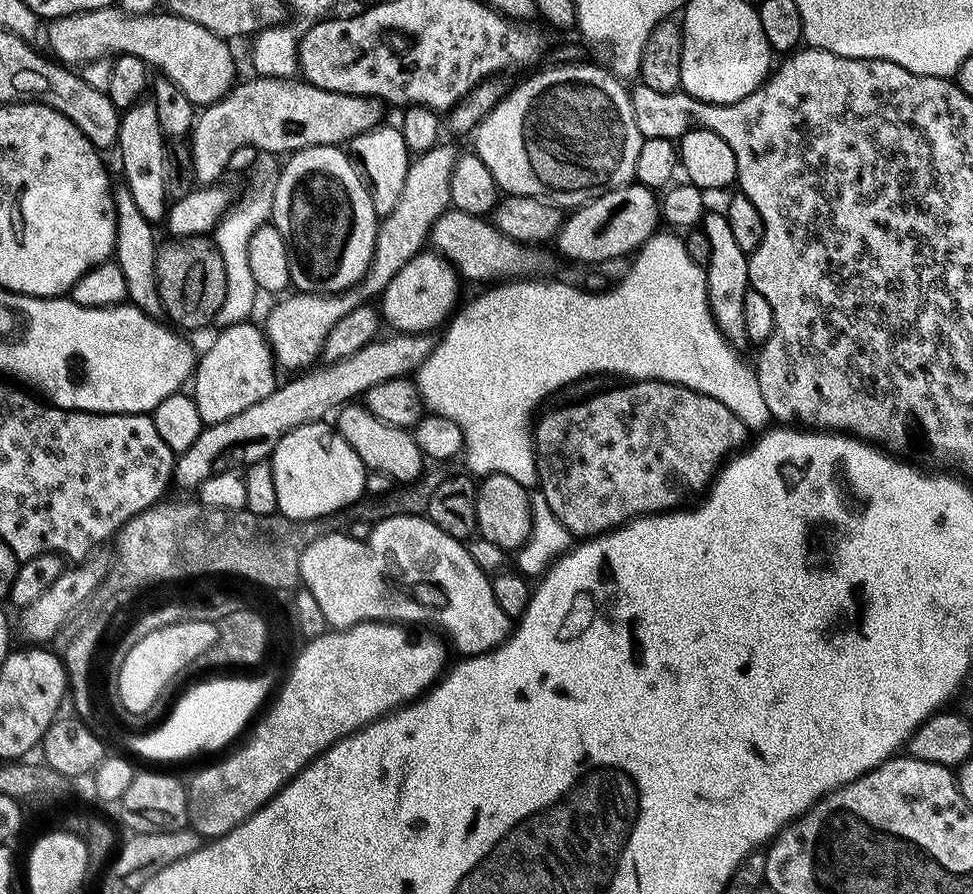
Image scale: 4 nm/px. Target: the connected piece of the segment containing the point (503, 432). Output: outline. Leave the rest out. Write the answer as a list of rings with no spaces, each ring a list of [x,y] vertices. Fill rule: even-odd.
[[[657,234],[652,236],[638,251],[631,257],[632,265],[628,268],[628,273],[616,280],[607,291],[586,292],[581,287],[571,288],[562,285],[556,278],[520,278],[515,282],[504,282],[499,286],[492,286],[489,292],[481,294],[477,300],[472,300],[468,305],[457,311],[451,317],[450,323],[443,329],[444,341],[437,343],[433,347],[431,356],[421,368],[417,368],[414,373],[414,383],[416,389],[420,391],[420,398],[423,407],[429,413],[445,416],[453,420],[464,434],[464,451],[462,460],[468,463],[467,471],[477,477],[493,476],[494,474],[506,474],[514,478],[523,488],[532,490],[538,484],[538,472],[535,467],[512,468],[512,460],[524,460],[533,455],[534,452],[534,432],[530,425],[533,423],[532,411],[558,391],[560,387],[568,383],[574,383],[584,376],[596,376],[600,373],[609,377],[625,376],[623,379],[628,382],[637,380],[664,380],[667,384],[680,384],[683,388],[694,390],[698,394],[706,394],[710,398],[718,398],[722,406],[734,410],[738,418],[750,430],[764,430],[769,427],[772,415],[770,406],[766,406],[766,398],[762,398],[762,390],[758,386],[758,378],[751,367],[744,365],[744,360],[735,352],[733,345],[725,340],[724,335],[718,330],[718,326],[712,317],[712,311],[708,305],[708,278],[703,267],[694,262],[687,254],[685,241],[679,236],[663,236]]]

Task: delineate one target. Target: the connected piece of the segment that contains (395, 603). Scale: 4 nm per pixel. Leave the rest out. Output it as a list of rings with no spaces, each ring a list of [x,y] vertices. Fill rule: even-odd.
[[[424,514],[388,517],[378,521],[366,541],[355,541],[347,534],[318,538],[302,554],[300,579],[306,591],[314,594],[332,630],[373,622],[441,628],[436,630],[443,633],[453,649],[456,647],[461,652],[461,657],[467,658],[494,650],[508,639],[514,627],[513,617],[502,614],[502,606],[498,606],[494,598],[489,573],[474,562],[467,543],[451,537]]]

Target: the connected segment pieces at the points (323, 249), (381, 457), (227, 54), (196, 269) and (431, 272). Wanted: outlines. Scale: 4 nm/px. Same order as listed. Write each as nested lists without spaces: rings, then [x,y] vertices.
[[[335,144],[299,148],[275,177],[271,223],[288,244],[291,287],[301,292],[345,292],[368,272],[378,217],[368,185],[351,155]]]
[[[360,402],[341,407],[336,418],[336,431],[342,434],[342,438],[346,438],[346,442],[350,442],[350,446],[360,455],[360,460],[369,473],[380,472],[383,476],[391,476],[396,482],[419,481],[416,479],[424,472],[426,457],[409,429],[395,428],[374,418],[374,414],[370,414],[370,410]]]
[[[113,6],[59,16],[47,25],[51,55],[65,66],[83,66],[90,60],[103,60],[113,54],[137,56],[146,61],[149,69],[157,70],[178,86],[195,106],[212,104],[232,91],[237,79],[236,60],[228,49],[229,41],[216,36],[198,22],[164,10],[159,12],[133,14]]]
[[[207,235],[178,236],[168,238],[156,250],[156,277],[158,278],[158,294],[162,298],[164,316],[172,319],[177,329],[204,328],[215,321],[218,310],[222,310],[222,302],[226,300],[226,266],[222,262],[222,254],[218,250],[215,239]]]
[[[432,250],[420,252],[410,262],[406,262],[406,266],[402,266],[394,278],[390,278],[390,286],[386,286],[382,293],[383,319],[387,323],[389,320],[397,333],[431,333],[431,328],[439,329],[457,311],[456,299],[460,296],[460,284],[461,277],[449,260]]]

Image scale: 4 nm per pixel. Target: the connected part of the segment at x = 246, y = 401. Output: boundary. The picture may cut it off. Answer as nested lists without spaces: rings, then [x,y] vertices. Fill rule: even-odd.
[[[245,322],[220,328],[217,333],[216,341],[199,357],[194,369],[194,379],[190,384],[190,395],[206,426],[226,422],[226,418],[242,414],[246,406],[262,402],[262,398],[269,396],[278,387],[278,365],[263,327],[256,325],[255,328],[252,322]]]

